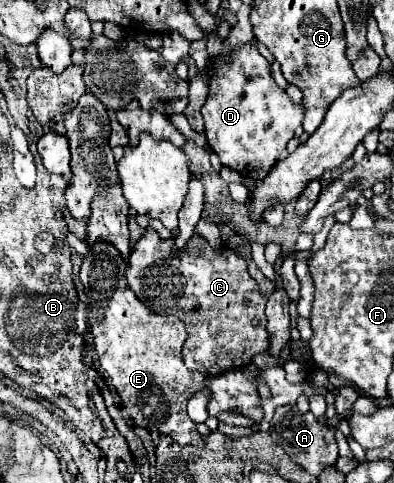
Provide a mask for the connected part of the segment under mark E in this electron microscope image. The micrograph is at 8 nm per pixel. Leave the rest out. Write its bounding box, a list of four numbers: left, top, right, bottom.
[79,244,205,446]

